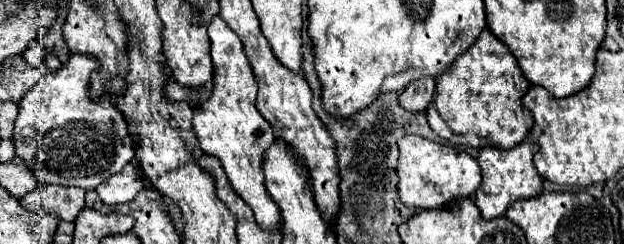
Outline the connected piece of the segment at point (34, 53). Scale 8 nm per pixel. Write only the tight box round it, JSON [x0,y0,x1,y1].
[23,43,45,67]

